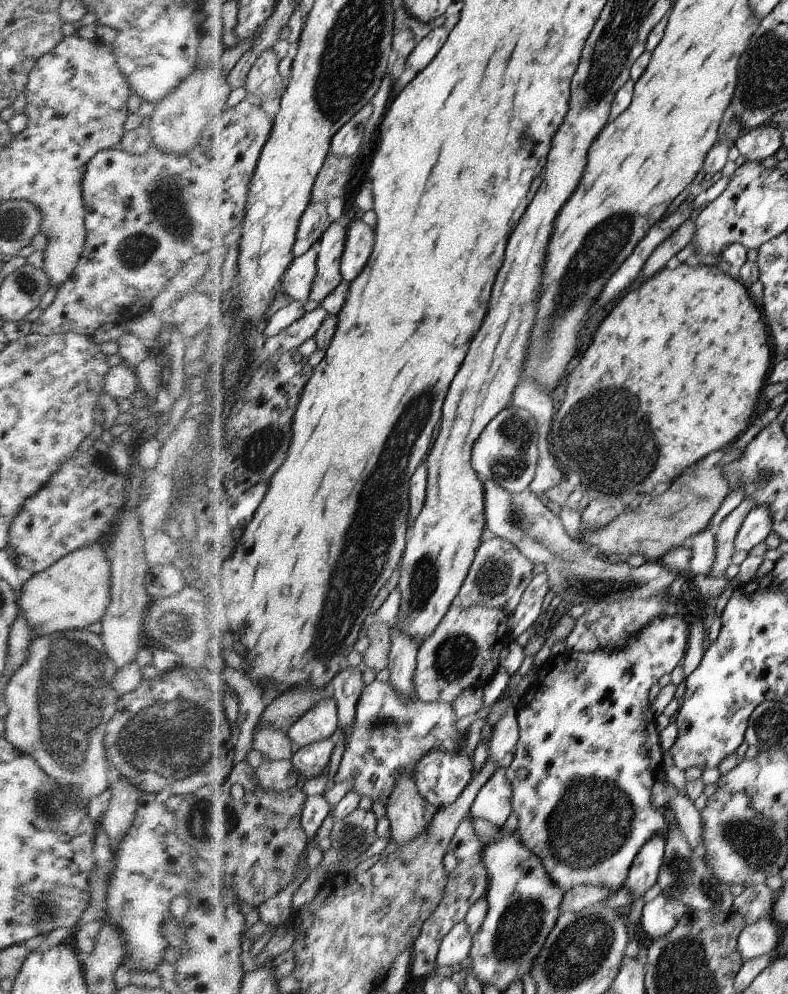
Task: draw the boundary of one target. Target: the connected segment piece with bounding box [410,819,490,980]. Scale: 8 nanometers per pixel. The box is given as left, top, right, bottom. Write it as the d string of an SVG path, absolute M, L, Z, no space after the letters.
M466 819L460 823L460 828L451 844L452 851L458 858L457 867L449 873L449 883L439 909L432 915L432 918L424 925L423 933L416 941L414 955L410 966L410 976L417 978L428 978L436 972L439 967L439 952L448 934L460 924L460 920L465 920L466 913L470 907L481 898L486 896L486 890L490 886L490 875L487 868L482 863L482 852L484 846L476 835L476 830Z

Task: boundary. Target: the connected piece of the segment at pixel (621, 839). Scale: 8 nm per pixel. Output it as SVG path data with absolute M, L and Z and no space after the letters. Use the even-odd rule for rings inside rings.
M669 613L663 617L652 620L651 624L644 628L642 632L636 633L631 638L630 645L624 645L623 649L596 649L592 652L583 653L582 651L566 651L554 653L544 661L536 674L533 683L522 695L519 705L516 707L519 721L519 741L512 764L506 769L507 777L513 788L511 800L511 810L518 814L519 825L516 832L521 836L522 842L535 854L543 863L544 868L552 880L564 890L576 889L582 886L592 885L593 887L605 887L611 889L612 893L620 890L627 880L632 862L635 862L640 849L651 840L652 837L659 835L666 836L669 831L669 822L665 815L665 808L655 808L650 802L650 792L652 786L658 778L658 773L662 771L663 750L659 741L659 733L656 730L656 720L650 708L648 700L648 690L650 686L658 683L664 674L670 674L676 666L681 664L687 649L687 638L690 628L684 613ZM522 768L526 770L527 776L524 780L518 779L516 772Z

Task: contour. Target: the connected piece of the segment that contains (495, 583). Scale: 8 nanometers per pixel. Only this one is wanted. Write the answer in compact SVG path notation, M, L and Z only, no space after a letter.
M494 537L484 541L476 553L475 562L460 589L458 602L469 609L482 605L502 609L504 613L510 615L518 606L521 596L533 579L534 564L535 562L528 560L513 545L512 541L502 537Z

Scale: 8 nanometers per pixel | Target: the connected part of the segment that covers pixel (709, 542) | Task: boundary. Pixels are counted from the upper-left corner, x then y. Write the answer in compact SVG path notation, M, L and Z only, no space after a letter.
M706 528L688 540L687 546L691 553L688 566L692 575L709 576L709 570L715 559L715 531L715 528Z

